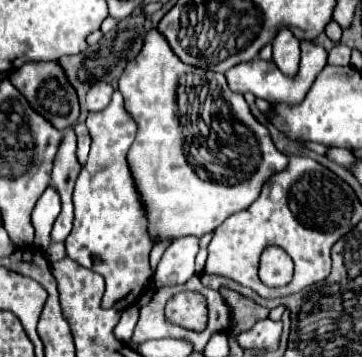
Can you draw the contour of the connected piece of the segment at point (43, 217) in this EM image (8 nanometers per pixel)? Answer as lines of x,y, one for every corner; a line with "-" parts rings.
47,187
47,191
39,197
39,201
35,203
35,209
31,213
31,223
33,223
33,229
35,229
35,239
33,239
33,245
39,247
39,249
47,249
49,243
51,243
51,227
53,227
53,221
57,219
61,211
61,201
59,201
59,195

